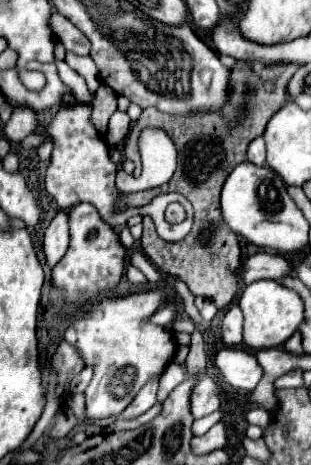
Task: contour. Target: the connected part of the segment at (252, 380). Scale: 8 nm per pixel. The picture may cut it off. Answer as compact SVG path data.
M222 349L216 353L216 367L220 375L240 391L254 391L264 377L264 369L258 365L252 351L246 349Z

